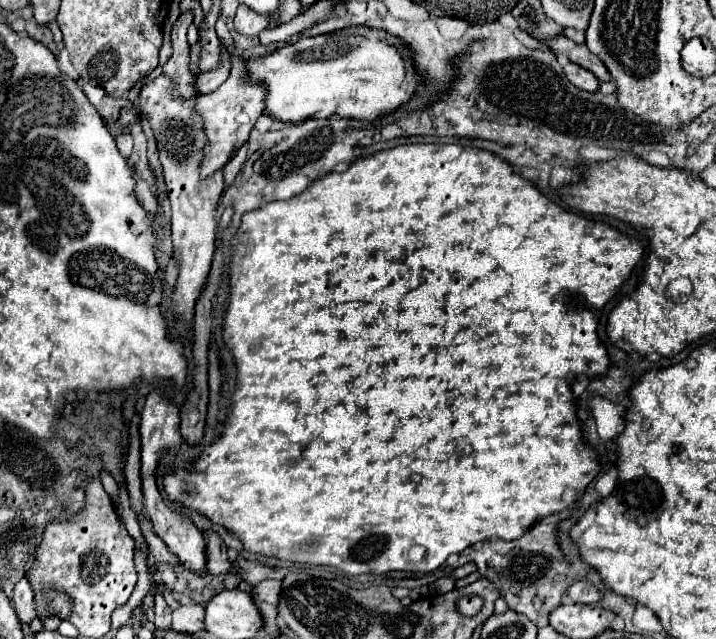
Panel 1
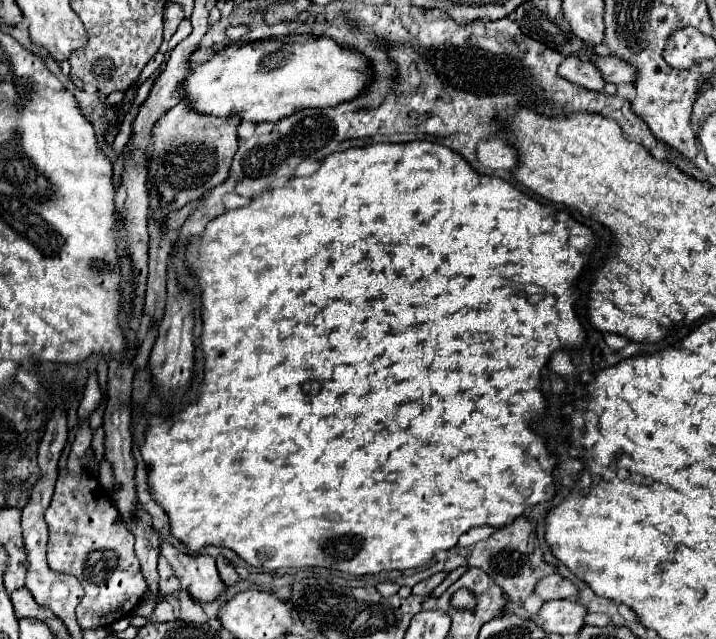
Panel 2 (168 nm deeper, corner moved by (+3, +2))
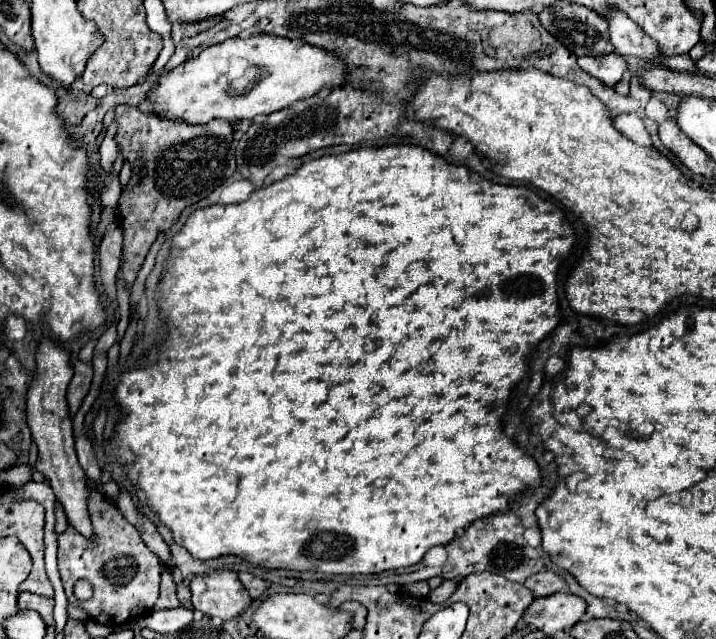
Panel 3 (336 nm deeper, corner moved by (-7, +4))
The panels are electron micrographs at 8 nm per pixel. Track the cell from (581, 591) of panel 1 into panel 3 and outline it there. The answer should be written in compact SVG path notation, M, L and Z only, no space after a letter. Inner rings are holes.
M553 571L537 573L537 575L529 577L525 581L525 585L535 593L535 597L547 597L547 595L553 595L553 593L559 593L559 591L567 589L565 579L557 573L553 573Z

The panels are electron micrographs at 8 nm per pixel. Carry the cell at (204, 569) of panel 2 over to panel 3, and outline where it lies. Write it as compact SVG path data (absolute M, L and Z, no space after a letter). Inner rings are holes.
M233 571L193 575L189 587L193 593L193 607L205 615L219 617L221 621L233 619L251 603L249 593Z

